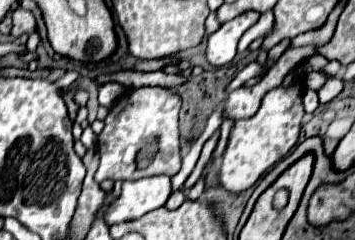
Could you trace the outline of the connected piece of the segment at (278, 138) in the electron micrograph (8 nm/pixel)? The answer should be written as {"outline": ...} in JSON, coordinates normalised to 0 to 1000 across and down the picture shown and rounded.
{"outline":[[[854,329],[848,354],[820,371],[780,363],[741,404],[730,463],[701,496],[673,496],[645,563],[639,621],[628,638],[628,679],[617,713],[617,763],[651,804],[679,804],[724,763],[735,729],[746,729],[763,696],[775,696],[837,596],[848,546],[854,463]]]}

